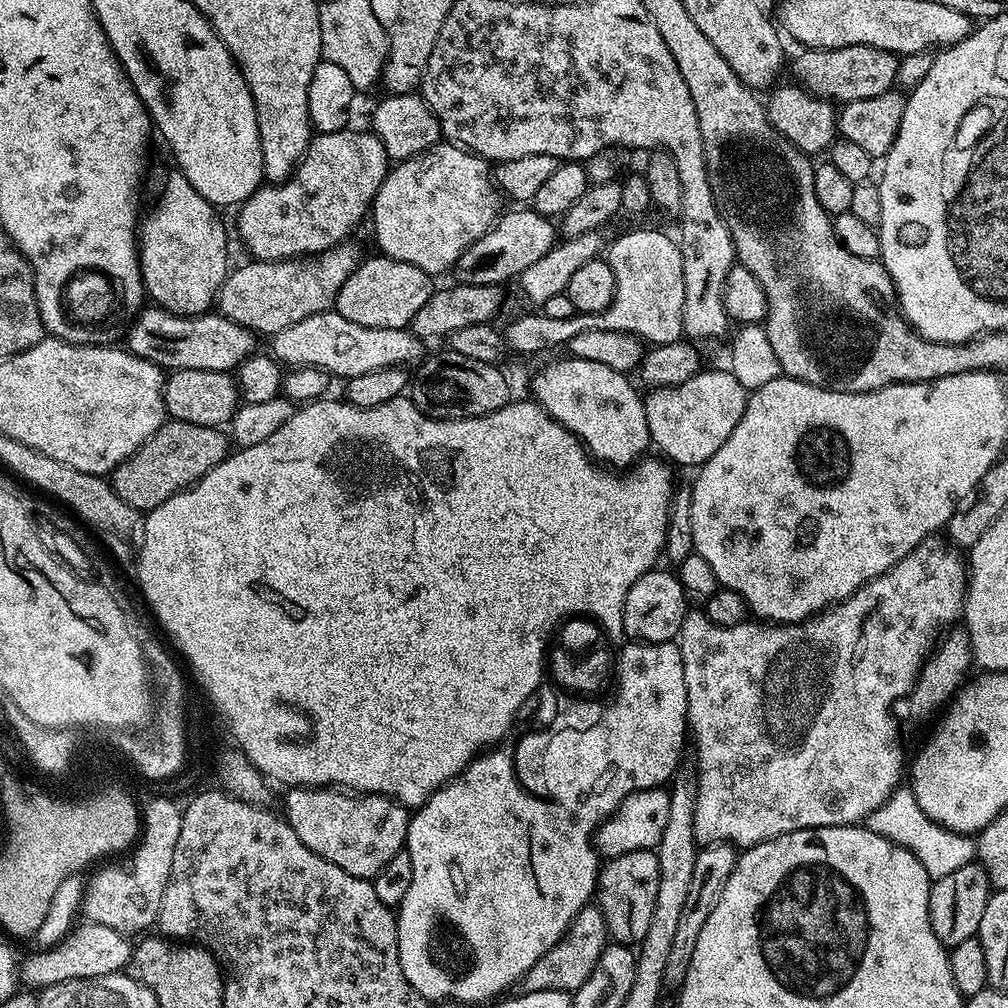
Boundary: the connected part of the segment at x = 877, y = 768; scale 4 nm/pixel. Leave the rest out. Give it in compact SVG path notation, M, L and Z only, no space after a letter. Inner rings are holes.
M929 538L919 544L913 552L906 554L906 558L899 560L893 568L886 570L878 578L866 582L841 604L831 605L812 619L801 620L798 624L745 622L727 628L715 624L703 611L692 610L685 616L678 643L682 654L682 670L686 678L688 726L691 735L696 735L694 768L697 772L697 808L694 810L693 830L701 845L730 844L743 850L803 828L856 826L867 821L868 816L874 814L874 810L878 810L878 806L882 806L892 792L901 787L900 775L903 772L905 775L906 772L906 756L904 760L904 752L899 748L900 736L892 729L892 716L888 713L888 707L899 696L901 699L911 692L916 684L916 677L920 675L920 668L937 639L936 632L943 633L951 629L955 625L952 623L955 620L957 623L963 617L964 600L968 597L965 557L943 539L936 539L940 538Z

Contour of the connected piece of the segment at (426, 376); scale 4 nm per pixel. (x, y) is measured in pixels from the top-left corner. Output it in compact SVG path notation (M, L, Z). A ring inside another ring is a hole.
M449 350L442 352L441 356L429 355L410 380L410 399L422 414L435 420L478 418L506 406L513 399L512 388L495 363L487 364Z

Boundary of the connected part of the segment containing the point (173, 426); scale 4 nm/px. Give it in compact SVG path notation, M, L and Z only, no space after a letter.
M168 418L134 455L126 458L111 472L110 483L122 502L147 514L162 506L166 498L197 484L229 454L230 436L227 431L210 426L194 426L190 422Z

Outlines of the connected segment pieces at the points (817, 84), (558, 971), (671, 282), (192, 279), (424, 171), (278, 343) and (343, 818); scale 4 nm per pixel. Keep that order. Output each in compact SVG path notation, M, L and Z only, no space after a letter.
M842 46L841 48L813 48L801 51L801 56L792 64L792 72L796 75L795 83L805 92L811 92L819 96L821 100L829 102L847 102L850 100L865 100L881 96L883 92L893 91L896 84L896 75L900 66L900 60L893 52L883 52L874 46Z
M589 906L580 911L569 926L568 933L561 938L538 962L534 962L531 970L524 975L522 988L524 992L541 992L542 990L558 990L574 993L590 978L594 966L598 966L598 958L609 943L606 918L602 918L602 910L598 906Z
M636 228L633 232L622 233L613 244L611 241L607 245L606 259L610 270L614 270L616 289L612 304L605 312L598 312L593 316L577 314L568 320L546 318L543 314L522 316L510 321L508 329L503 329L507 347L524 356L536 356L551 348L563 349L568 340L574 338L574 334L582 334L582 330L590 327L625 332L652 346L681 339L684 336L684 271L679 243L656 228Z
M178 170L164 180L164 189L156 200L152 212L145 211L142 223L138 228L138 255L140 257L140 273L144 279L147 295L152 296L153 305L173 312L176 316L203 316L208 308L217 303L220 288L230 271L228 264L228 232L220 221L217 209Z
M441 142L438 144L435 144L433 148L427 148L425 152L419 152L418 155L410 157L409 160L401 160L399 163L397 163L395 166L389 167L388 173L386 174L386 178L382 182L382 186L378 186L378 194L376 197L372 199L372 206L370 209L370 221L372 220L372 236L374 239L376 239L376 244L381 253L385 256L389 256L390 258L394 258L398 262L410 262L410 266L418 266L418 270L422 270L423 272L427 272L429 276L436 278L439 277L439 272L444 272L453 267L455 265L457 258L462 255L463 252L467 250L469 246L471 246L472 243L475 242L478 238L482 238L486 233L488 232L488 229L492 227L494 221L497 219L498 211L496 212L496 207L499 206L501 197L498 195L498 189L494 183L493 177L490 175L490 164L489 161L484 160L481 156L475 156L473 152L469 152L463 148L460 147L459 144L450 144L447 142Z
M335 310L310 314L310 318L294 322L294 326L286 326L277 336L271 337L270 344L271 355L281 365L292 368L320 368L332 378L351 378L358 374L370 374L370 370L416 366L426 356L425 341L413 335L408 328L358 326L358 322L349 322Z
M292 786L287 789L283 811L294 834L314 854L342 866L346 874L374 878L405 847L409 809L397 800L371 794L349 794L328 786Z

